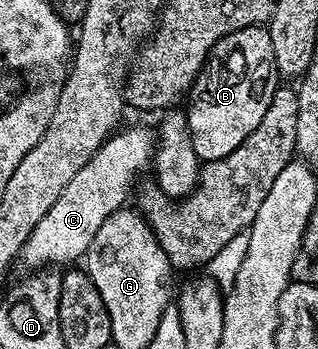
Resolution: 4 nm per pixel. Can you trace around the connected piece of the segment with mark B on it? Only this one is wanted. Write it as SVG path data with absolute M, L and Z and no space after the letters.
M267 27L241 28L238 32L231 32L228 36L222 37L209 52L202 72L187 93L186 111L196 156L201 162L207 162L224 158L226 154L238 150L238 146L242 146L242 142L246 142L246 138L250 138L250 134L258 130L258 122L266 118L270 98L274 98L278 87L274 42Z

